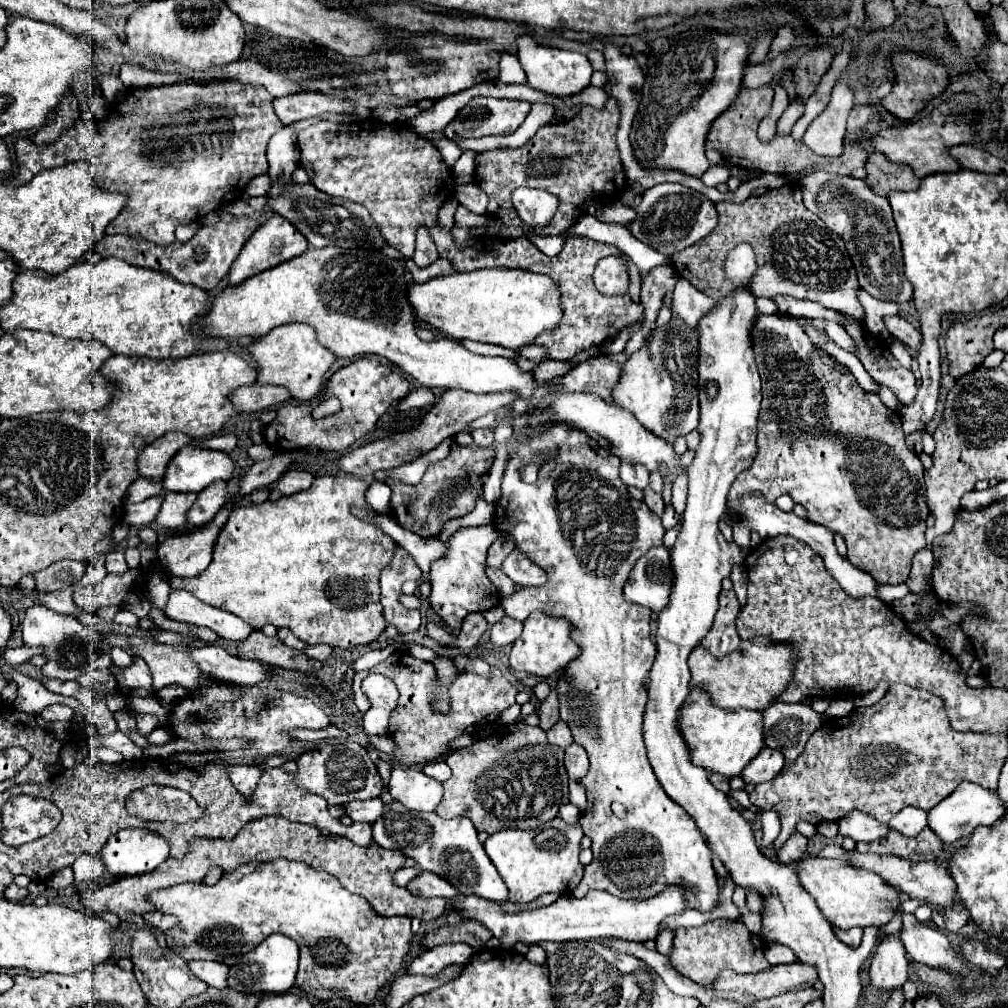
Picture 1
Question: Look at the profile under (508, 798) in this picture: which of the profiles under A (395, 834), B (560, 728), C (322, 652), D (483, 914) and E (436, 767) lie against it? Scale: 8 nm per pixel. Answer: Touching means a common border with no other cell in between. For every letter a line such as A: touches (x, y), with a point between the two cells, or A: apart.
A: touches (456, 817)
B: touches (552, 743)
C: apart
D: apart
E: touches (450, 769)

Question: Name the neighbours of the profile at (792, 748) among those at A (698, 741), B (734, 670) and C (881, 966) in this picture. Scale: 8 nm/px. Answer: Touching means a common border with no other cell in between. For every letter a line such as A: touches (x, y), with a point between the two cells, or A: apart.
A: touches (763, 729)
B: touches (768, 705)
C: apart

